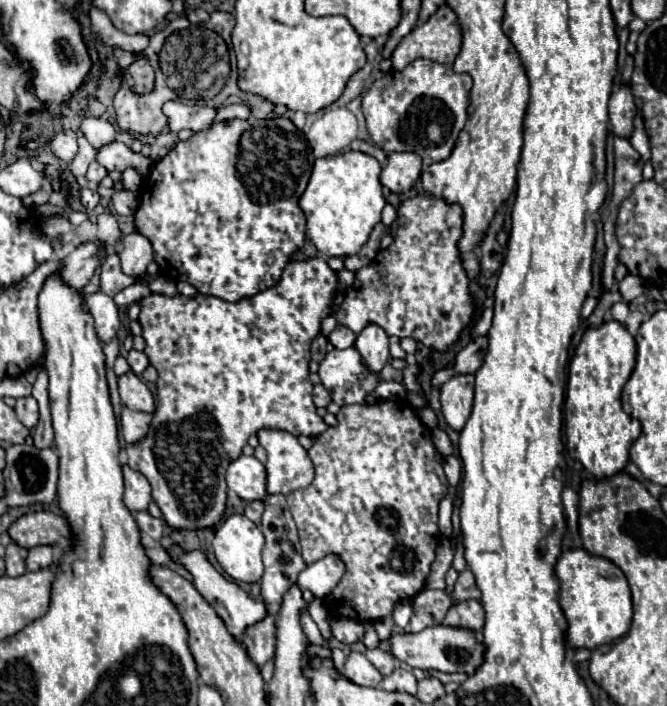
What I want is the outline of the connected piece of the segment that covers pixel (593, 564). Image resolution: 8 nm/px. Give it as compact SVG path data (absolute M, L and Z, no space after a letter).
M570 549L560 555L556 563L556 577L560 581L560 607L568 619L568 643L574 649L596 649L620 639L630 629L630 587L620 567L612 561L590 555L586 549Z

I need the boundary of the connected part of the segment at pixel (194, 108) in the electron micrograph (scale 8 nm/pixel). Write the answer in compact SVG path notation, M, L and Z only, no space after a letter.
M168 101L164 105L164 113L168 117L168 127L172 131L202 131L214 123L216 109L214 107L198 107L198 105L184 105L180 101Z

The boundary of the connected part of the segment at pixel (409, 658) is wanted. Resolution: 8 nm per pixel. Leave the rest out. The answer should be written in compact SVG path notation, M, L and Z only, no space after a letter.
M436 625L436 627L426 627L420 633L394 633L386 641L388 651L408 663L410 667L420 667L424 671L438 669L446 673L456 673L462 671L466 675L472 675L478 667L480 661L484 659L484 645L476 639L476 635L468 629L456 629L456 627L446 627L446 625Z

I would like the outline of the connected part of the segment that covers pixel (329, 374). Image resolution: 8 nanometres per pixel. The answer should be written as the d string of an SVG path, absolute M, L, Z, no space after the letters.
M356 347L332 349L320 363L318 375L336 405L364 403L380 383L380 375L370 371Z

